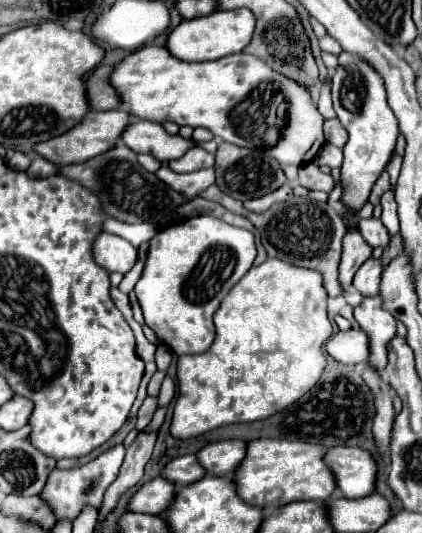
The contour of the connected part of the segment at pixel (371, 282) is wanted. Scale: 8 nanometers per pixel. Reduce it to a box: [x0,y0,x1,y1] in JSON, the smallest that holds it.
[354,259,382,297]

